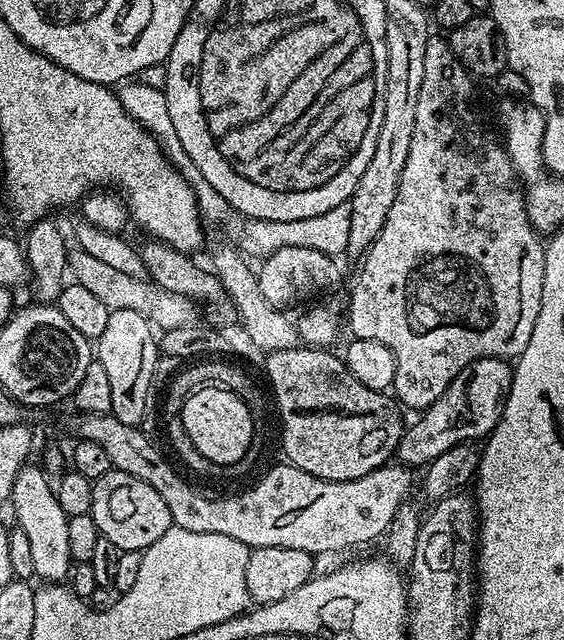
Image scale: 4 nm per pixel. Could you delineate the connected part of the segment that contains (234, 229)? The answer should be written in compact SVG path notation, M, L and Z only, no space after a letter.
M129 81L120 88L119 98L123 109L141 127L149 131L161 145L161 150L169 158L170 163L177 168L179 174L191 185L197 198L197 210L201 222L206 228L214 227L220 238L236 247L242 255L253 261L264 261L279 249L298 247L299 249L319 249L319 253L341 257L347 249L347 236L351 233L351 209L348 203L335 209L327 209L327 213L319 213L319 217L303 217L299 221L267 221L247 217L247 213L239 213L207 182L207 177L195 169L195 161L187 157L179 137L175 133L175 125L171 125L171 113L167 109L167 97L160 86L152 87L149 83Z

